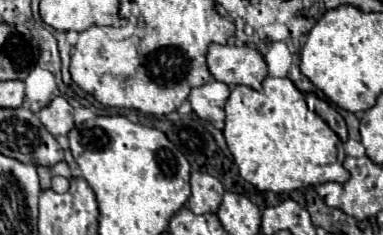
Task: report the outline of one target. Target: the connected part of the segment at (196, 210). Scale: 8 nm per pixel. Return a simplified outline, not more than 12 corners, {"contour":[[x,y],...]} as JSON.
{"contour":[[191,172],[193,214],[217,212],[223,184],[205,172]]}

